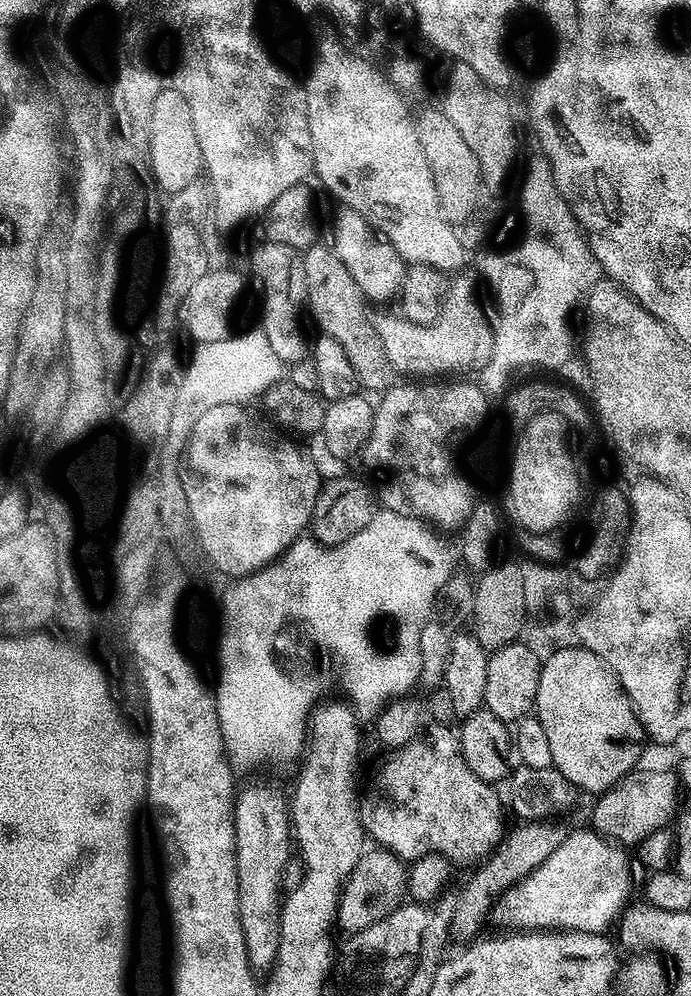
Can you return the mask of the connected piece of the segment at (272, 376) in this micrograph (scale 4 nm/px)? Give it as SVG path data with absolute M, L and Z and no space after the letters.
M259 330L244 332L241 336L231 334L222 341L201 344L196 350L197 352L192 356L192 361L186 364L184 368L188 380L182 378L180 383L184 387L184 400L188 400L188 408L201 408L203 412L206 412L214 406L222 406L223 404L243 405L248 402L244 400L250 399L251 396L261 397L267 388L276 380L281 379L282 376L282 372L280 372L282 362L278 358L278 354L274 354L266 334Z

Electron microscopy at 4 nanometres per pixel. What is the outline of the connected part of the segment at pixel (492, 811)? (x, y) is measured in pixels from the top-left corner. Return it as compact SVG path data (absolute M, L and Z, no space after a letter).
M451 743L442 744L438 750L412 750L412 754L406 752L398 760L402 760L402 764L396 762L396 766L386 770L388 788L382 788L392 794L394 802L388 820L368 810L368 806L358 806L360 820L366 820L365 833L371 839L373 836L381 849L404 862L414 861L429 852L439 852L448 858L488 856L506 831L495 787L476 777Z

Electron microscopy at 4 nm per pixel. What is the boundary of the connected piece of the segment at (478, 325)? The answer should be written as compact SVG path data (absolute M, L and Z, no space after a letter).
M459 275L449 283L447 298L438 318L432 323L410 322L401 313L386 312L380 306L371 307L368 320L385 347L393 369L410 378L442 378L444 374L466 374L483 371L493 356L493 332L487 313L483 312L477 298L473 280Z

